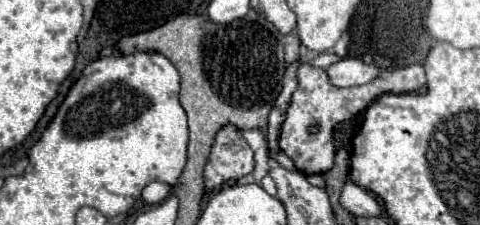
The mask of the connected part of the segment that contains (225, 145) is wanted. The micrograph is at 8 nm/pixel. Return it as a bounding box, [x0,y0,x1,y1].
[204,125,254,193]

